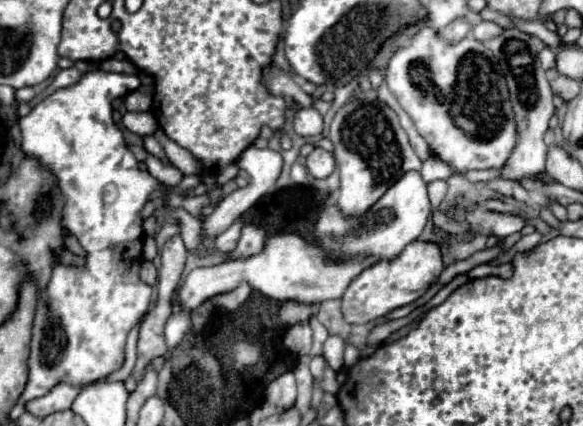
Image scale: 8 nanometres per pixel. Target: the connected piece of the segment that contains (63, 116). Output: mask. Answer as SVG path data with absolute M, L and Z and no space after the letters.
M95 69L85 73L77 85L57 89L45 101L41 101L27 117L19 119L21 147L27 155L39 159L39 163L51 169L59 177L59 187L65 197L63 225L79 239L87 251L87 267L77 269L69 265L57 265L45 291L39 293L41 307L37 307L29 357L29 383L21 393L23 403L43 397L57 383L83 385L93 383L113 371L125 361L127 333L143 319L151 303L151 287L139 281L141 249L143 249L143 219L141 209L149 201L149 195L161 187L161 183L147 171L139 171L137 159L127 149L123 133L113 123L111 101L125 93L135 91L141 85L139 75L107 73Z

